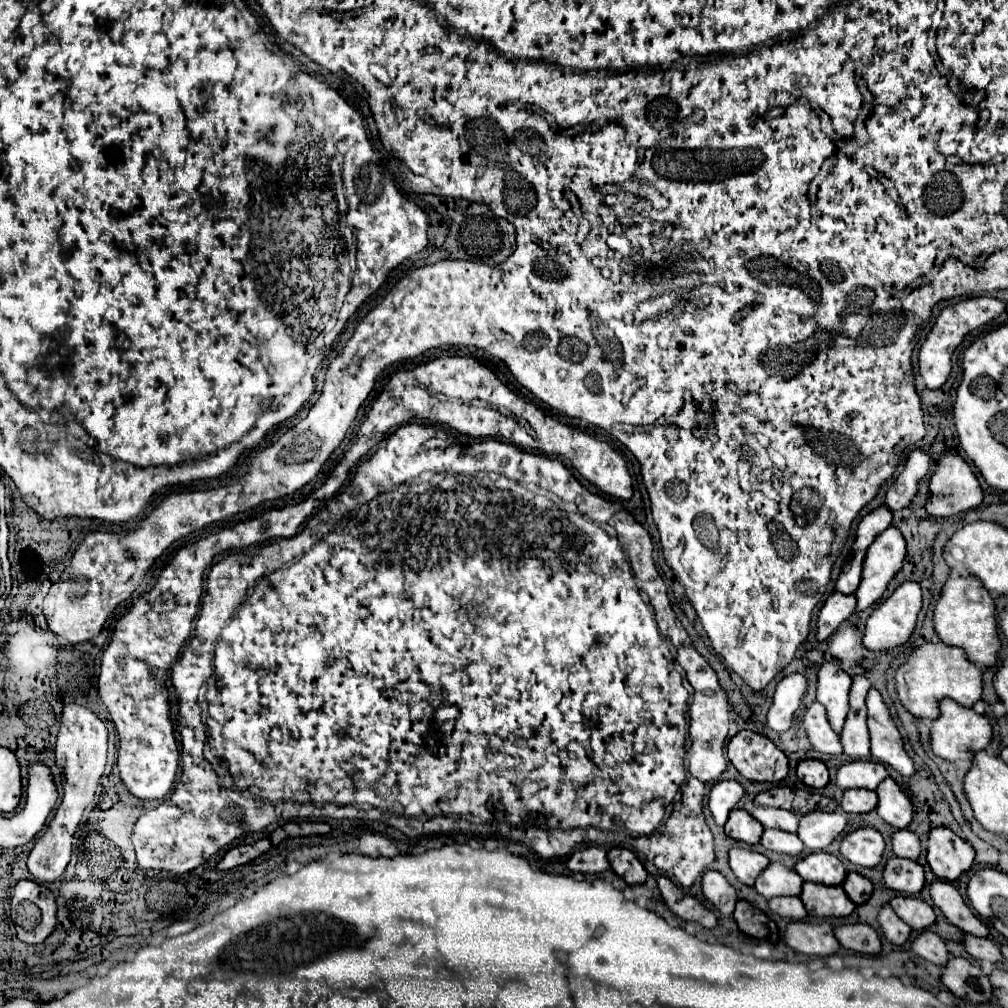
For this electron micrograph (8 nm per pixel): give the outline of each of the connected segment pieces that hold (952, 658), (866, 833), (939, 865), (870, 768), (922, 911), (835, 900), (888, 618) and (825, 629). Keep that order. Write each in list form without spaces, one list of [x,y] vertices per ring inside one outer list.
[[[939,640],[925,642],[909,654],[909,658],[897,668],[895,690],[905,706],[915,718],[937,718],[939,700],[951,698],[961,706],[973,706],[981,698],[981,670],[971,664],[961,648],[947,646]]]
[[[861,826],[853,832],[849,832],[843,840],[841,840],[841,854],[863,868],[873,868],[879,864],[881,854],[885,850],[885,842],[883,836],[869,826]]]
[[[933,826],[927,834],[927,862],[941,880],[957,880],[973,864],[975,850],[945,826]]]
[[[853,760],[837,770],[837,786],[841,790],[847,788],[867,788],[875,790],[881,780],[885,780],[889,774],[881,762],[875,760]]]
[[[895,896],[889,904],[895,914],[899,914],[915,930],[923,930],[935,922],[933,908],[917,896]]]
[[[805,882],[799,896],[807,908],[809,916],[849,916],[855,904],[847,898],[841,886],[825,886],[815,882]]]
[[[905,580],[901,582],[893,594],[883,600],[873,612],[871,616],[867,618],[867,624],[865,624],[865,634],[863,634],[863,644],[865,648],[869,650],[889,650],[889,648],[895,648],[895,646],[901,646],[909,640],[913,628],[915,628],[915,622],[917,622],[917,614],[921,610],[921,588],[917,582],[913,580]]]
[[[839,592],[831,594],[817,614],[817,634],[815,634],[817,640],[823,642],[825,638],[829,638],[853,612],[855,612],[853,594],[849,596],[839,594]]]

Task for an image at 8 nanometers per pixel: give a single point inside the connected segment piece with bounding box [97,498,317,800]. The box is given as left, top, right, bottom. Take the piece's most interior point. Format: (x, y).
(136, 668)

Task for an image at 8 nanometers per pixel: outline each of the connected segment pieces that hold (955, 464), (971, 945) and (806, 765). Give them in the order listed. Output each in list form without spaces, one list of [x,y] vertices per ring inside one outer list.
[[[943,454],[929,478],[929,516],[953,516],[981,504],[983,492],[971,466],[959,454]]]
[[[965,934],[963,936],[963,946],[967,950],[969,956],[973,956],[975,960],[989,960],[989,962],[999,962],[1003,956],[999,952],[999,946],[995,940],[991,938],[979,938],[979,936],[971,936]]]
[[[801,760],[797,764],[797,778],[811,788],[823,788],[829,782],[829,770],[821,760]]]

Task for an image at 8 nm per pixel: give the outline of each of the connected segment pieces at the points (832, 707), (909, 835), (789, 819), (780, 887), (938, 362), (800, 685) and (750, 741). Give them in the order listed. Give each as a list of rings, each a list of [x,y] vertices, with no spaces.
[[[837,662],[821,664],[817,672],[817,702],[827,708],[827,720],[833,732],[841,732],[843,720],[847,716],[849,686],[851,676],[843,672]]]
[[[907,828],[905,830],[895,830],[893,836],[891,836],[891,842],[893,842],[895,856],[917,860],[919,852],[921,852],[921,846],[919,846],[919,838],[913,832],[909,832]]]
[[[749,806],[749,814],[759,820],[765,828],[779,828],[785,832],[797,832],[799,816],[795,812],[779,810],[779,808],[759,808],[759,806]]]
[[[771,862],[755,880],[755,890],[763,898],[775,898],[775,896],[799,896],[801,892],[801,876],[785,868],[779,862]]]
[[[977,296],[977,298],[965,298],[965,300],[959,300],[959,302],[953,302],[953,304],[945,306],[939,312],[931,332],[927,334],[927,340],[923,342],[923,346],[919,350],[919,374],[925,380],[925,386],[929,390],[937,390],[937,388],[941,388],[945,384],[945,380],[947,380],[947,376],[951,372],[951,354],[961,344],[963,336],[969,330],[973,330],[973,328],[993,320],[995,316],[999,316],[1005,308],[1007,308],[1007,304],[999,302],[997,298]]]
[[[801,674],[785,676],[775,690],[773,704],[767,712],[767,726],[775,732],[785,732],[791,726],[791,718],[801,704],[807,690],[807,678]]]
[[[741,730],[727,746],[731,764],[753,782],[781,782],[789,772],[787,756],[763,734]]]

